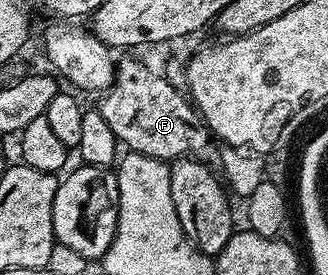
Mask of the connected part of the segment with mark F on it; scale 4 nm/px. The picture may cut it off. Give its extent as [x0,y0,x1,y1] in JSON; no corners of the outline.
[96,56,220,168]

